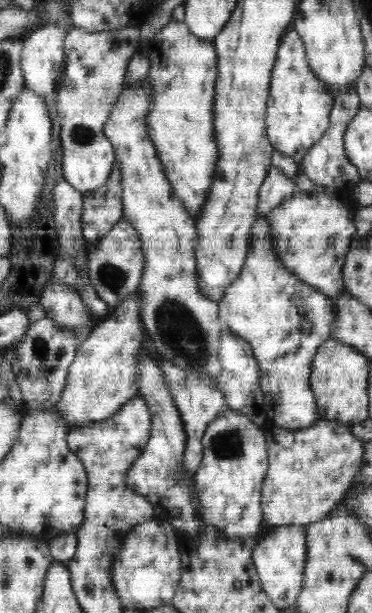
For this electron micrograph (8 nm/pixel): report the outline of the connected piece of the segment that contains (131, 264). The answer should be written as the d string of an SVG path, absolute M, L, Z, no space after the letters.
M122 218L98 241L95 248L89 250L87 274L91 286L97 295L111 308L117 307L123 300L137 291L140 285L144 266L142 243L137 230Z

